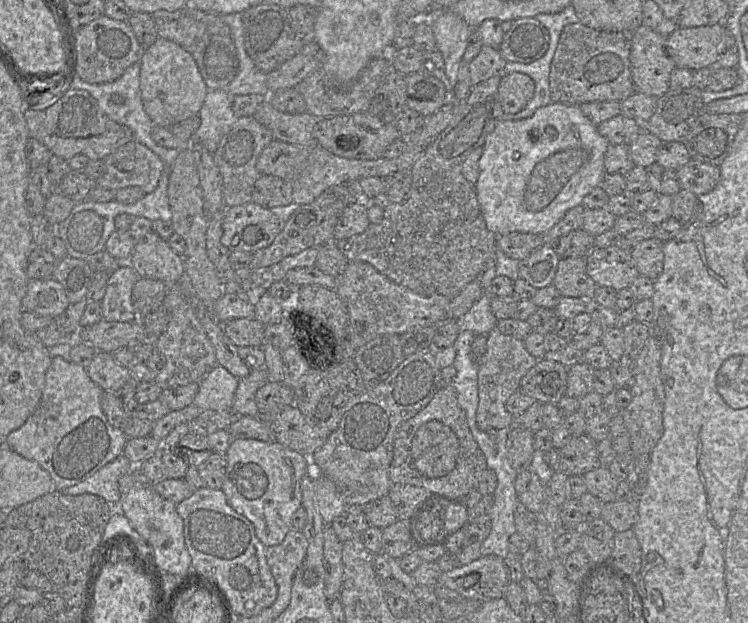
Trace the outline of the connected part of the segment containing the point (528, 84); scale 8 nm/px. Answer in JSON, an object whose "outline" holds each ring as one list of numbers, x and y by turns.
{"outline":[[512,72,502,74,498,87,499,102,505,114,522,111,533,98,535,82,527,74]]}

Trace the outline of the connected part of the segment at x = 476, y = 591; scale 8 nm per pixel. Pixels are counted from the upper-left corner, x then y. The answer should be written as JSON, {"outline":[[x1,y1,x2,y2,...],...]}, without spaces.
{"outline":[[486,555,448,572,442,572,439,585,444,585,465,598,486,601,504,597,510,584,510,571,505,558]]}

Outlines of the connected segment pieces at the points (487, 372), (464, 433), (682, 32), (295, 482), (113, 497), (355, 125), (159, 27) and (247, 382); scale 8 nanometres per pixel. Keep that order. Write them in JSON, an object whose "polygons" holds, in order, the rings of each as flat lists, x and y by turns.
{"polygons":[[[494,330,487,335,487,349,479,361,476,421,480,430,511,429,515,418,507,411,507,400,518,390,523,377,536,365,538,359,525,348,524,340]],[[454,387,439,390,421,411,401,424,395,432,393,459,389,467,389,479,393,485,408,484,424,488,430,493,438,492,449,496,468,495,477,489,480,477,486,469,486,458,469,429]],[[724,24,678,27,666,37,666,47,677,68,717,67,723,34]],[[233,438,225,455,227,467,221,490,228,504,253,524,266,547,281,544,292,529,294,513,302,506,301,483,310,472,310,458,277,441,249,438]],[[120,455,115,460,107,463,105,466,103,466,101,469,99,469,96,473,94,473,91,477,87,478,86,480,65,489,55,489,55,490,61,490,63,493,67,495,74,495,74,496,81,495,84,493,95,494,105,499,111,505,118,506,120,500,120,479,123,476,131,473,134,470,134,467,135,465,133,465,124,455]],[[358,112,319,119,314,128,319,146,336,156,347,159,375,160,383,157,386,149,402,138,395,123,385,123,369,112]],[[188,5,176,11,158,10,151,15,159,38,180,45,193,56,208,90,227,90,238,75,240,62,230,28,221,15]],[[265,368,252,370,247,377,239,379,233,402,236,416,260,416,256,393,267,382,268,373]]]}

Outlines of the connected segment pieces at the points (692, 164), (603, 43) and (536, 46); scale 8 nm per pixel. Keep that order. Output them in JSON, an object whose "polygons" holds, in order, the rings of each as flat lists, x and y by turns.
{"polygons":[[[689,160,676,171,681,189,696,196,711,192,720,180,720,167]],[[581,23,567,25,559,38,550,69,550,96,554,103,581,105,590,102,622,102,635,91,630,63,633,31,603,31]],[[528,17,512,22,499,51,507,62,529,64,540,59,548,45,548,30,535,17]]]}

